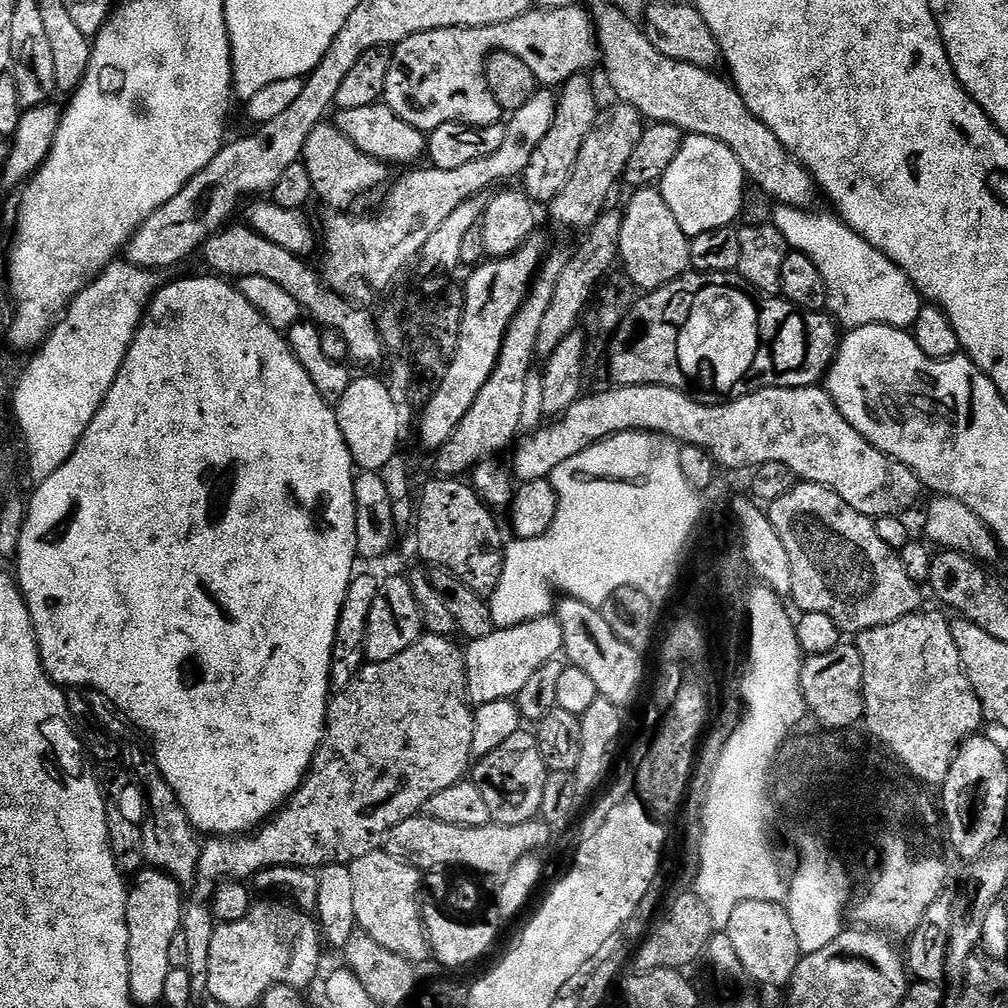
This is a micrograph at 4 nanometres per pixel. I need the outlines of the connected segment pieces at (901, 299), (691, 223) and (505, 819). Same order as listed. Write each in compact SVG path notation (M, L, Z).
M776 204L770 222L786 238L789 249L806 254L818 266L826 286L827 311L841 329L851 330L885 324L891 328L911 329L922 307L918 289L906 274L886 254L882 254L866 238L862 238L839 216L812 212L808 208L795 208L789 204Z
M685 135L678 158L670 162L670 170L660 181L660 193L666 198L666 206L678 218L678 226L689 236L706 234L706 230L718 230L735 225L744 204L746 177L734 150L714 138Z
M521 730L511 734L502 746L490 754L479 757L471 769L470 778L482 793L482 799L490 809L495 823L517 824L539 817L542 790L546 790L548 773L546 762L542 762L542 754L536 745L535 735L531 731Z

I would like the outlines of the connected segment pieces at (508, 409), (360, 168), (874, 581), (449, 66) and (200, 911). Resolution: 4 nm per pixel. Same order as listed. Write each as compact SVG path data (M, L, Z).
M556 248L553 252L551 249L545 255L544 263L540 265L536 279L529 287L524 304L516 311L504 334L498 360L492 368L492 373L486 378L486 384L478 390L474 404L470 406L470 410L466 410L466 416L462 418L462 422L458 422L454 434L450 434L450 438L435 453L437 477L463 477L481 461L500 454L496 452L502 451L508 443L511 445L521 435L522 402L525 400L526 380L533 369L531 368L532 360L534 361L536 356L538 329L542 326L542 317L546 314L550 301L554 298L558 278L562 270L566 270L569 255L569 249L564 248Z
M332 122L317 124L310 138L306 138L302 163L310 174L313 193L319 199L321 196L332 210L351 209L355 200L362 199L367 192L372 192L375 188L383 189L389 183L389 165L362 154L362 150L358 150L354 142L350 142L350 138L339 132Z
M796 482L782 498L767 505L766 511L778 538L782 538L782 546L786 546L786 554L790 554L790 578L794 581L790 600L797 604L800 612L826 614L834 618L841 633L859 634L921 611L921 589L907 577L899 551L878 538L873 517L858 514L858 510L846 506L838 494L817 484Z
M537 6L533 8L531 12L522 14L518 18L510 18L510 22L498 22L494 26L426 30L422 34L414 34L391 49L390 55L392 61L390 62L390 74L386 74L386 86L384 87L384 94L382 97L383 103L387 104L390 110L394 110L394 114L398 114L398 118L402 118L402 122L410 122L410 126L414 126L418 131L425 134L433 132L435 128L443 124L469 124L471 128L481 128L482 126L499 124L502 120L502 109L498 106L498 102L494 102L494 94L490 94L490 86L486 82L486 74L484 73L484 66L487 64L489 56L497 51L505 52L506 54L514 54L514 58L522 58L522 62L526 62L526 66L530 68L530 74L534 74L537 85L540 86L563 86L570 78L585 75L585 73L589 71L587 68L592 68L595 64L597 67L598 45L596 42L596 29L592 27L592 17L585 9L583 12L582 8L583 7L577 6L575 8L563 8L562 10L550 10L549 8Z
M424 634L414 646L402 650L402 654L394 654L394 658L386 662L361 667L354 682L331 697L322 742L307 776L295 794L289 796L288 803L251 834L214 836L201 843L196 884L181 911L181 932L189 946L186 970L190 974L193 1003L198 1004L201 999L202 1002L208 993L210 942L214 942L217 925L210 915L210 905L216 885L227 879L247 881L266 868L319 870L327 864L350 866L362 858L362 854L377 851L383 845L384 835L394 830L398 822L417 815L438 790L446 790L446 786L465 779L474 760L471 742L475 711L468 699L464 652L454 641L446 636Z

